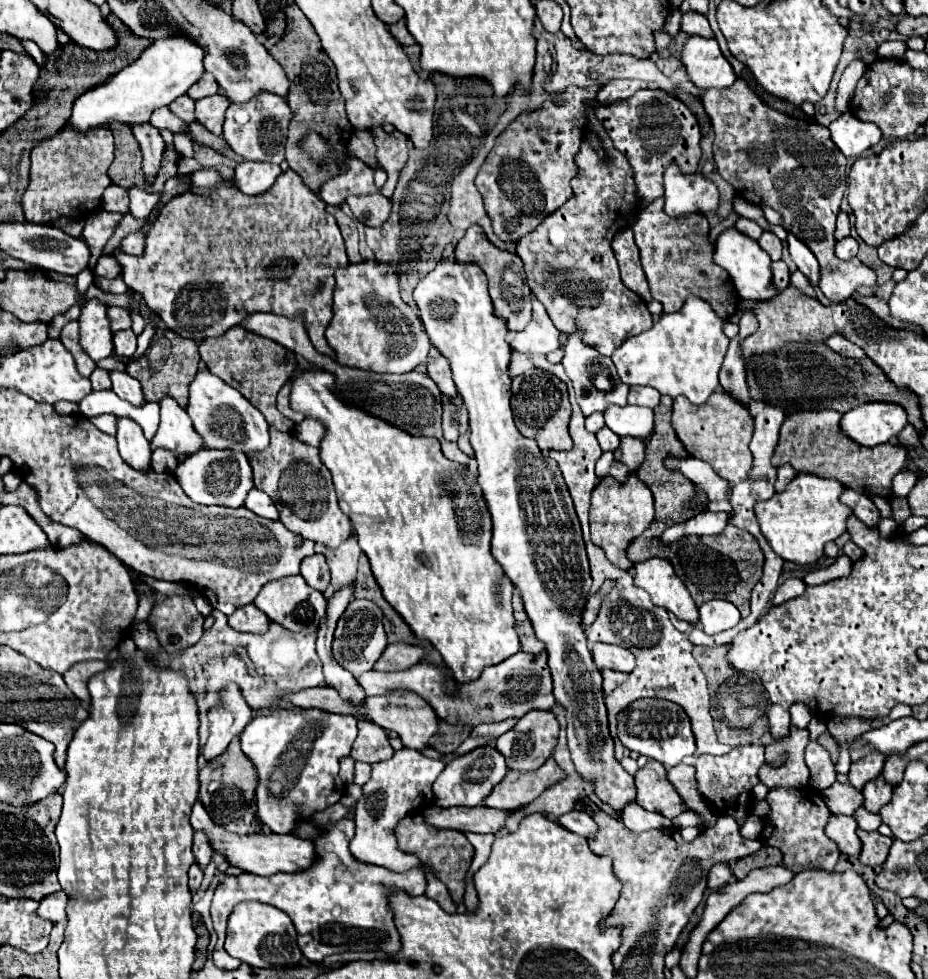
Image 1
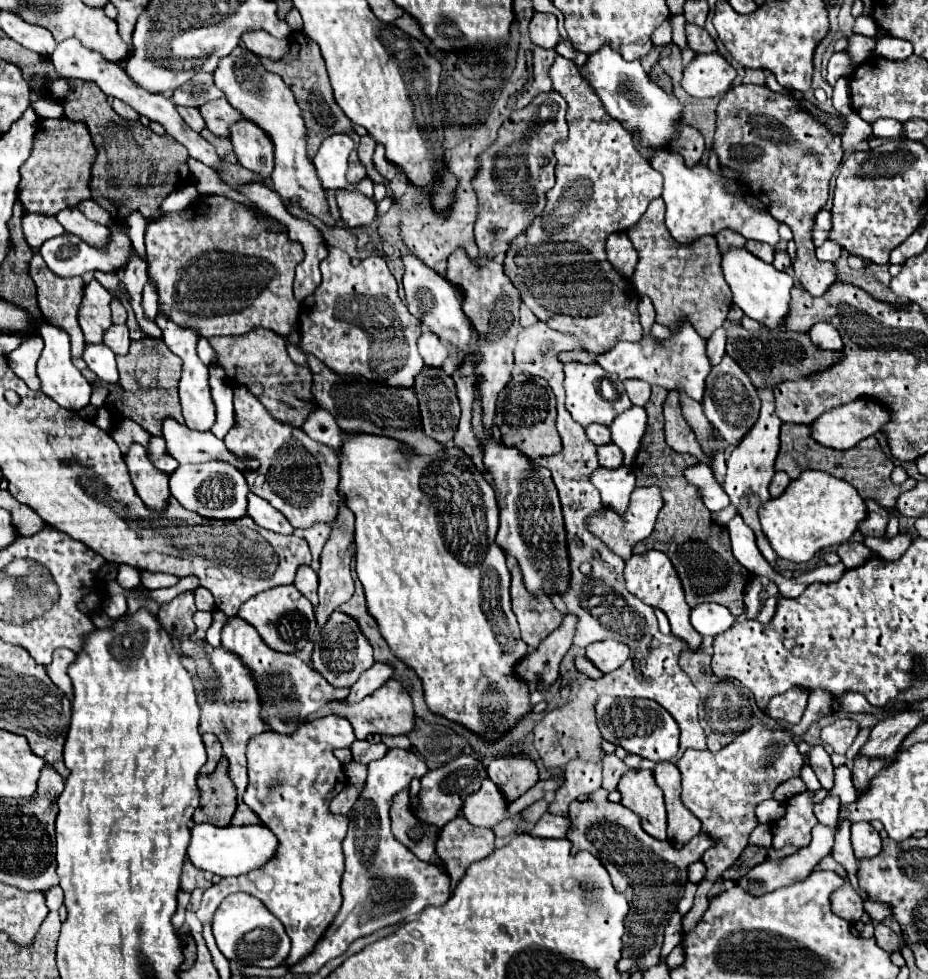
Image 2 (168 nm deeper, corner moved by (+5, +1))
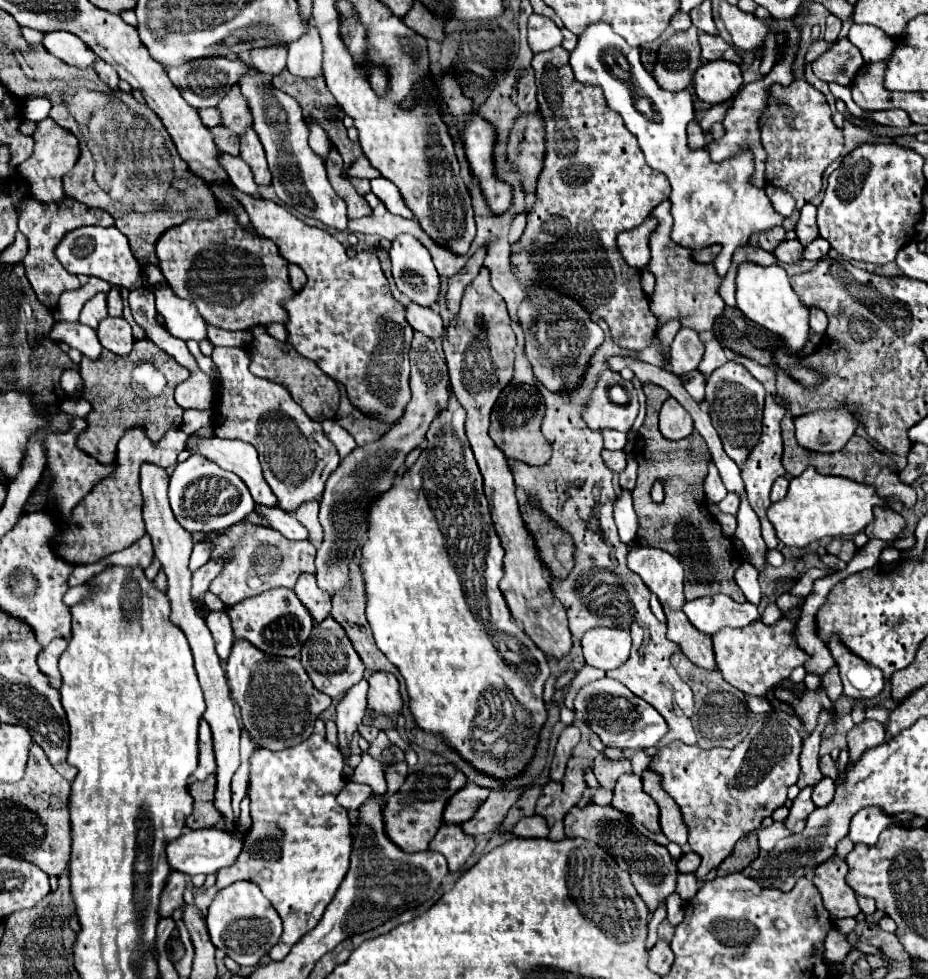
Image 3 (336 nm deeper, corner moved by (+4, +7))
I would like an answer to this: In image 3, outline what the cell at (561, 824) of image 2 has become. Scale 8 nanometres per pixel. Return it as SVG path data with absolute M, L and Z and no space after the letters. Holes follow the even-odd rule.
M532 815L532 817L520 819L512 831L514 831L516 837L546 837L548 825L546 825L544 817Z

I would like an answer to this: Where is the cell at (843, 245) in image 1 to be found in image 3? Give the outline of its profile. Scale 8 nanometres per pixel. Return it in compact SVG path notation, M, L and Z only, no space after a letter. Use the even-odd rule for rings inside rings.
M818 237L816 241L812 241L812 243L804 249L804 259L818 261L818 259L822 259L822 257L828 253L828 249L830 249L830 243L828 243L826 239Z

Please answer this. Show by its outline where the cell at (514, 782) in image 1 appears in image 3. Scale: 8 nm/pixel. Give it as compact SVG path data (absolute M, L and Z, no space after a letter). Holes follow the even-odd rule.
M468 783L460 789L460 793L456 793L456 797L452 797L452 801L448 801L448 809L444 809L444 823L464 823L472 819L488 795L488 787Z

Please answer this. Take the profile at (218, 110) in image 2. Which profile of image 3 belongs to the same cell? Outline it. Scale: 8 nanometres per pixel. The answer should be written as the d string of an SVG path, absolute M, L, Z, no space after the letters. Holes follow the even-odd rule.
M232 85L232 89L226 93L226 97L218 103L220 115L222 115L222 125L230 129L236 135L242 135L244 129L252 127L252 115L250 109L240 93L238 85Z

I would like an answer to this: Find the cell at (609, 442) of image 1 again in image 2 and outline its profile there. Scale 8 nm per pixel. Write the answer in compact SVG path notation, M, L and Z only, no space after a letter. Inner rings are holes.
M613 443L597 447L597 457L599 457L599 465L605 469L617 469L623 465L623 453Z

